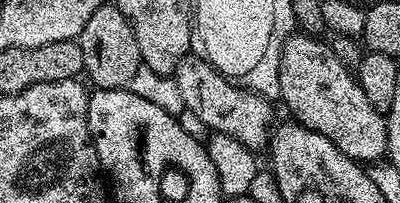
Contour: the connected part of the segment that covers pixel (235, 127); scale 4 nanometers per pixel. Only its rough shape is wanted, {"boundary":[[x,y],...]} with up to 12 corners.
{"boundary":[[194,53],[173,77],[208,131],[253,152],[275,119],[264,95]]}

